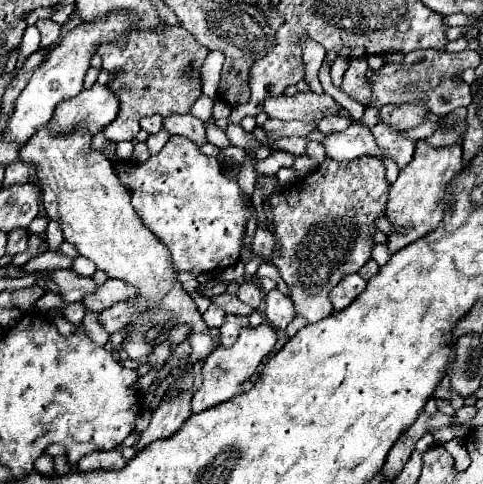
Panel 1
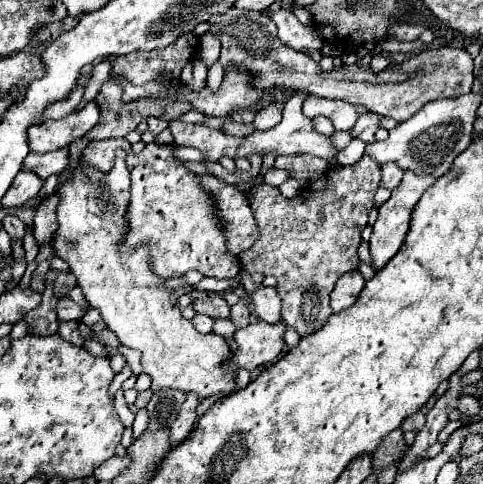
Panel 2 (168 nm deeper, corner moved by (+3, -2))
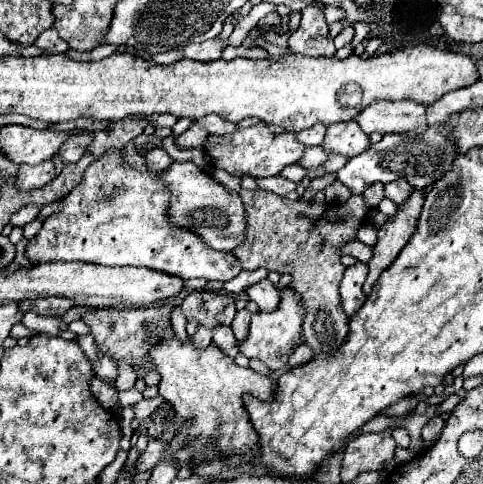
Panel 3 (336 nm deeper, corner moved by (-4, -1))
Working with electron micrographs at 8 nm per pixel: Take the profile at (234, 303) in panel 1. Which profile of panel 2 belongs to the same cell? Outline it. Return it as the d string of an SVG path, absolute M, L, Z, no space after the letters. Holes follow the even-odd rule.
M199 294L191 308L197 312L197 314L205 314L213 320L217 318L229 318L229 304L225 302L225 298L221 294Z

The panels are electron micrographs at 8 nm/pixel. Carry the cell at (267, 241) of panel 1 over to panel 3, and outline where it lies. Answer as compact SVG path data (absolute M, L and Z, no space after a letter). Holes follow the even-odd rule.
M172 163L170 169L162 171L162 181L172 191L170 217L174 225L192 229L212 249L218 249L218 251L230 253L244 243L248 223L246 223L246 211L238 193L224 189L224 185L220 185L212 175L208 175L194 163Z

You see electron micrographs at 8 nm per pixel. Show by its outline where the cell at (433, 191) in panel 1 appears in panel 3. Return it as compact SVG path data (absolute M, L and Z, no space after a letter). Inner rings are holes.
M414 189L412 197L408 197L402 205L398 205L398 211L394 217L390 217L380 229L378 229L378 243L374 245L374 257L368 261L368 279L364 283L364 293L368 295L372 291L372 285L380 277L380 273L398 257L398 253L404 249L404 245L410 241L418 215L422 211L422 203L428 189Z

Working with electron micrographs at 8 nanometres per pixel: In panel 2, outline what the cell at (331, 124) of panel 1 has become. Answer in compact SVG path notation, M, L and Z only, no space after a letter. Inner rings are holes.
M317 116L317 118L313 118L311 120L313 122L313 128L319 132L319 134L323 134L323 136L331 136L335 130L333 130L333 124L329 122L329 118L325 118L325 116Z

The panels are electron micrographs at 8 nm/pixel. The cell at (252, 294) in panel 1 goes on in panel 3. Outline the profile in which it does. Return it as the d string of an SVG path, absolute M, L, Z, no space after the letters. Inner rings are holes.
M242 309L242 311L238 311L236 313L236 317L234 317L234 321L232 321L232 331L234 331L234 335L236 335L236 339L238 339L238 343L242 343L242 339L246 337L246 333L248 333L248 325L250 325L250 311L248 309Z

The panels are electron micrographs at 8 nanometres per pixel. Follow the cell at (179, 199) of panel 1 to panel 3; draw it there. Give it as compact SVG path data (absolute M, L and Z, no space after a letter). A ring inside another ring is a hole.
M110 149L88 165L84 179L58 203L58 209L44 221L38 235L34 235L28 241L26 257L32 265L48 263L48 261L84 261L84 263L98 263L110 267L136 265L136 267L148 267L184 279L202 277L208 281L210 279L230 281L242 271L240 261L232 253L216 251L208 247L194 231L172 225L168 207L170 207L170 189L162 183L160 173L154 173L148 167L144 171L132 169L124 161L122 149Z

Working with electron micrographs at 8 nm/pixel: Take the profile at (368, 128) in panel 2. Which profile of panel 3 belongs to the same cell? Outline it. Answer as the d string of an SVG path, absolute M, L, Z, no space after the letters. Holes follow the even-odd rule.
M344 121L344 123L332 123L328 125L324 149L330 153L340 153L346 157L360 155L364 149L368 149L370 137L360 129L356 121Z

